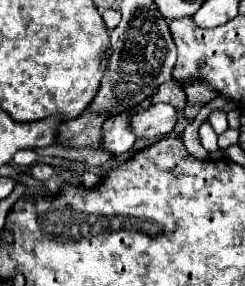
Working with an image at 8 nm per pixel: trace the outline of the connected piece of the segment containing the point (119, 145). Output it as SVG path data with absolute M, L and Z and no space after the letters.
M121 114L121 118L109 118L103 124L103 150L119 156L133 148L137 136L129 130L129 118L133 118L133 114Z

